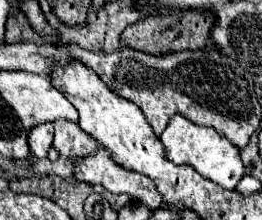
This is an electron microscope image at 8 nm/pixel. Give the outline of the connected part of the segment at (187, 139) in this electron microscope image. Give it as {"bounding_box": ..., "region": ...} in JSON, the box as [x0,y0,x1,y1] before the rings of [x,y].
{"bounding_box":[159,115,245,191],"region":[[[183,115],[171,117],[167,129],[163,131],[163,135],[159,139],[163,143],[163,149],[165,149],[167,157],[169,157],[169,161],[173,161],[177,165],[191,165],[203,177],[215,181],[217,185],[221,185],[225,189],[231,189],[233,191],[235,185],[245,175],[245,169],[243,169],[239,151],[231,145],[231,141],[227,141],[223,135],[219,135],[211,127],[199,127],[199,125],[191,123]]]}

